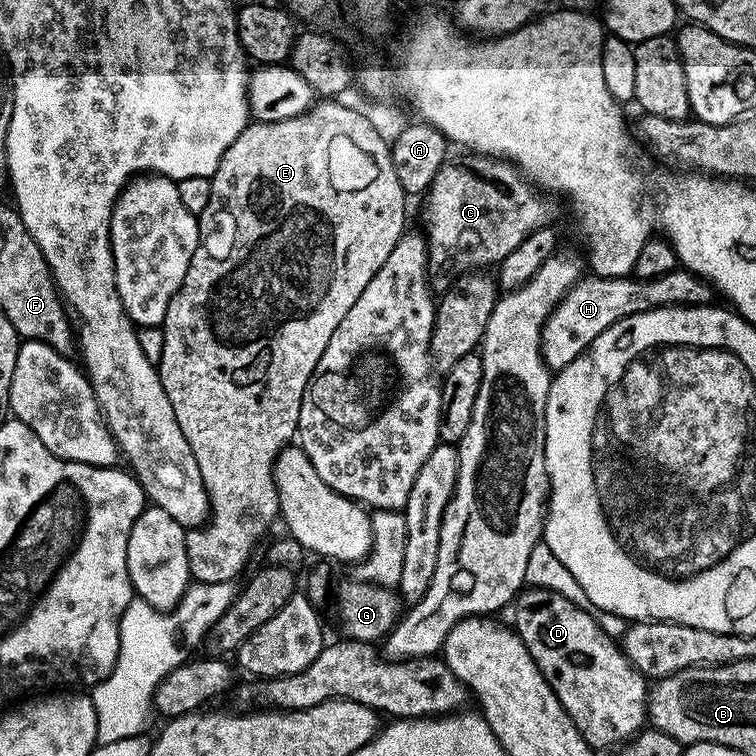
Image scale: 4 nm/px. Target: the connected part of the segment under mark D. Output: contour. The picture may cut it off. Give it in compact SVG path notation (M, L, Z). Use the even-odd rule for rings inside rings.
M529 586L516 597L515 608L514 630L522 638L526 650L530 650L530 658L534 658L538 670L544 675L558 702L562 702L566 714L570 714L574 726L580 731L582 738L586 738L589 746L594 750L615 749L631 740L645 727L648 715L645 677L625 658L621 645L603 632L593 613L579 608L569 598L554 590Z

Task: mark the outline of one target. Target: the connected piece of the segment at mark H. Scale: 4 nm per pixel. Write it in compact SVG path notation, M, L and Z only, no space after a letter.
M683 266L649 280L637 280L631 275L588 274L576 281L576 285L556 303L555 310L548 316L548 321L540 330L540 353L549 369L559 370L574 362L574 358L581 356L592 345L594 338L598 338L598 334L622 318L655 308L708 306L713 303L712 296L712 285Z

